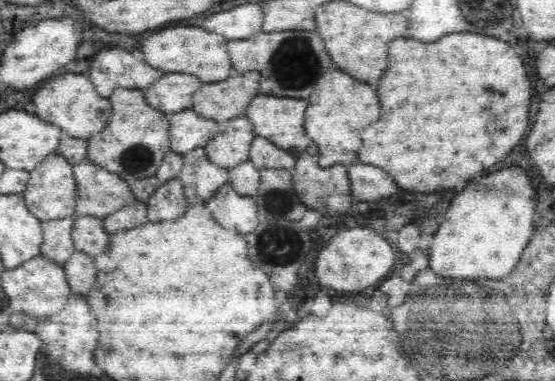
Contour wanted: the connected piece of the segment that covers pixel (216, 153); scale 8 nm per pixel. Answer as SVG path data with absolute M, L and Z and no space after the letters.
M243 115L219 125L219 132L203 147L208 160L226 169L250 161L249 150L256 134L249 118Z

